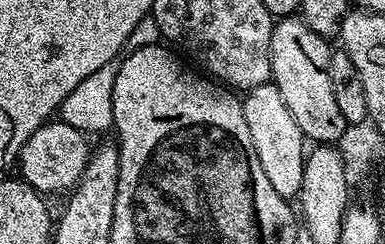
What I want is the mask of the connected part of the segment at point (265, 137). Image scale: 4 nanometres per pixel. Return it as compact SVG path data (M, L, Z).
M271 81L244 92L241 108L243 117L247 117L251 145L255 145L255 153L259 157L259 165L263 165L263 174L267 176L267 181L271 181L279 197L296 200L303 185L303 169L307 154L307 147L304 145L306 146L307 140L295 117L291 117L291 109L287 109L279 89Z

